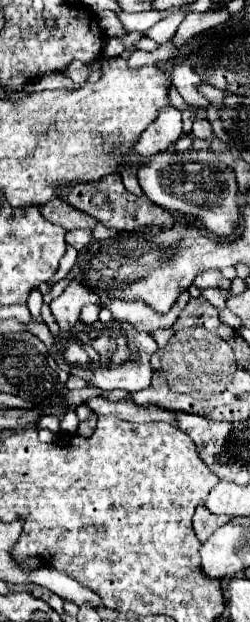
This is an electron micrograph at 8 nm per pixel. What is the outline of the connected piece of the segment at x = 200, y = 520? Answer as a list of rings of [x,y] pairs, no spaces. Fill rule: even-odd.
[[[198,507],[194,513],[194,531],[198,535],[198,539],[204,543],[206,539],[210,539],[210,535],[224,523],[228,523],[230,517],[226,515],[214,515],[210,513],[206,507]]]

